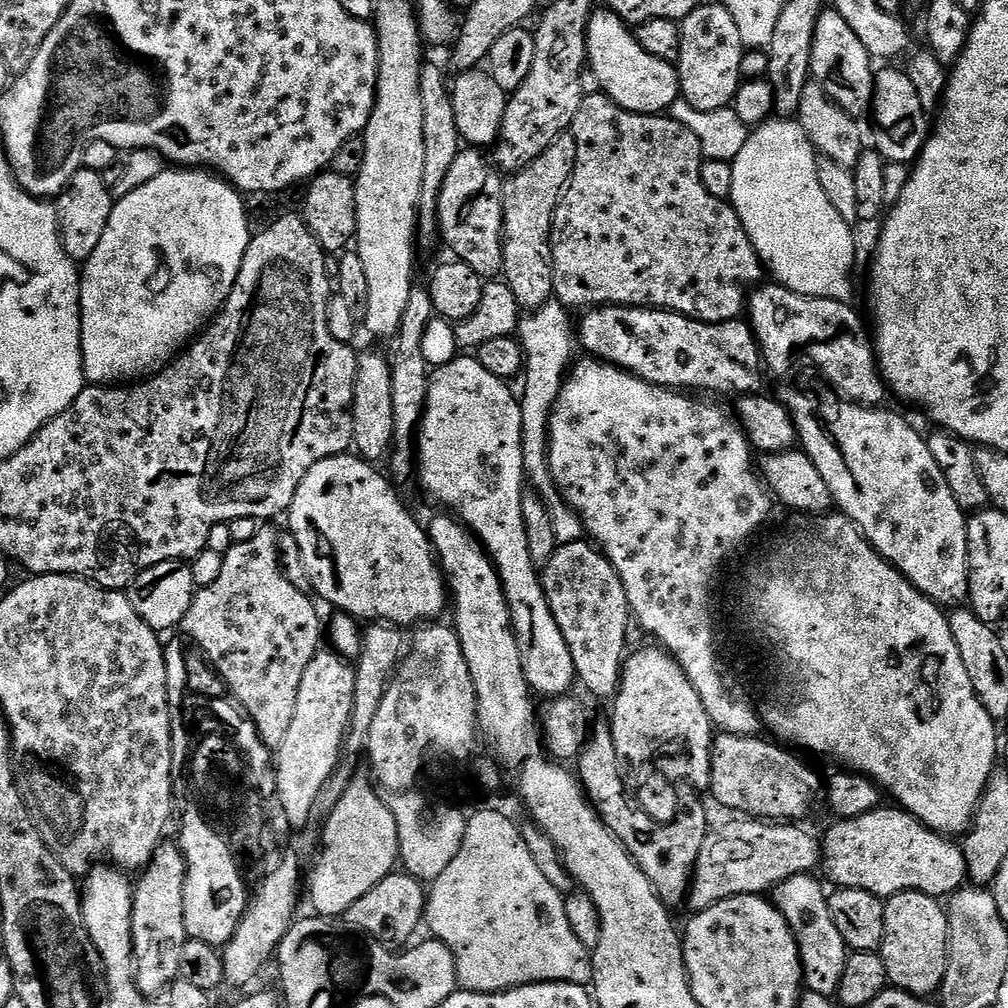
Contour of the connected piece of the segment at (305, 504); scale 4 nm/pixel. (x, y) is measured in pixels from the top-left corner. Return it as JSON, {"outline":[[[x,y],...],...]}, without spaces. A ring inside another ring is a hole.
{"outline":[[[345,454],[343,456],[331,456],[322,462],[318,462],[302,478],[298,490],[294,494],[292,504],[286,513],[288,524],[292,527],[292,536],[296,539],[296,548],[300,551],[300,560],[304,563],[304,572],[308,575],[308,580],[312,583],[311,591],[317,597],[321,596],[328,604],[333,604],[336,610],[341,613],[356,617],[357,621],[383,622],[388,626],[405,626],[404,624],[414,624],[413,626],[423,625],[425,622],[439,621],[440,615],[444,612],[444,607],[450,604],[450,589],[446,583],[446,577],[441,569],[440,562],[436,558],[436,553],[432,547],[432,542],[428,538],[425,525],[419,524],[412,517],[412,512],[400,501],[397,489],[392,480],[379,467],[373,466],[365,459],[361,459],[356,454]]]}

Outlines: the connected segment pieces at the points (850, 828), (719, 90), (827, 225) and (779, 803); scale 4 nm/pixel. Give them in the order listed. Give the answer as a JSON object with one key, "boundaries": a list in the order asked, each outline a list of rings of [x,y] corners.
{"boundaries":[[[[881,806],[858,818],[837,819],[836,825],[822,836],[822,868],[828,871],[833,885],[866,890],[881,898],[896,896],[900,892],[921,892],[927,896],[948,898],[959,892],[968,874],[963,847],[955,839],[933,832],[903,808],[891,807]]],[[[706,2],[694,10],[680,25],[680,51],[675,61],[680,73],[680,95],[694,110],[718,111],[733,103],[742,83],[742,60],[746,49],[734,18],[723,3]]],[[[776,118],[773,120],[765,121],[764,123],[756,126],[747,138],[740,154],[732,161],[732,178],[731,178],[731,194],[729,196],[729,203],[734,208],[739,216],[739,220],[746,230],[747,237],[750,238],[751,244],[755,248],[755,252],[760,258],[761,265],[772,274],[771,279],[783,285],[784,288],[790,289],[792,293],[802,294],[806,297],[824,297],[827,300],[840,300],[844,303],[851,303],[852,298],[852,282],[849,279],[854,260],[856,258],[856,242],[852,232],[853,227],[851,223],[846,222],[839,214],[838,210],[834,208],[830,198],[824,192],[818,180],[817,166],[819,164],[818,154],[809,140],[809,136],[799,124],[799,121],[794,118]]],[[[720,732],[712,741],[712,765],[710,766],[710,793],[724,808],[732,812],[745,812],[748,818],[765,822],[800,822],[816,804],[816,795],[821,795],[822,780],[815,776],[796,756],[791,756],[787,747],[771,739],[760,740],[755,736],[735,736]]]]}

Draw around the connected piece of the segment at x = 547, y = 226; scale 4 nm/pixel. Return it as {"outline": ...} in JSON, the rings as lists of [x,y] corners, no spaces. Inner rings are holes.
{"outline":[[[571,131],[563,132],[533,164],[520,169],[504,185],[503,279],[521,309],[543,307],[554,296],[552,219],[572,178],[578,146]]]}

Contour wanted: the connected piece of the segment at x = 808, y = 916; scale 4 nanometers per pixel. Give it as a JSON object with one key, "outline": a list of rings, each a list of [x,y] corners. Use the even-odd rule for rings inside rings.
{"outline":[[[812,874],[788,878],[774,889],[770,899],[782,918],[786,918],[796,939],[800,951],[803,987],[814,994],[832,998],[839,993],[842,970],[846,970],[850,949],[842,934],[838,934],[838,926],[834,926],[834,918],[830,916],[829,893],[824,892],[816,878]]]}

